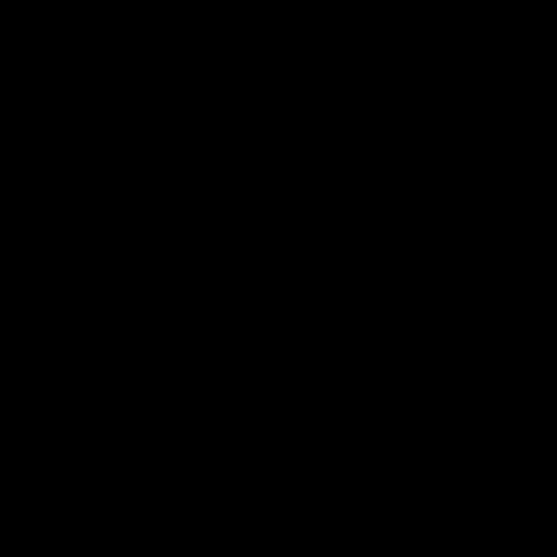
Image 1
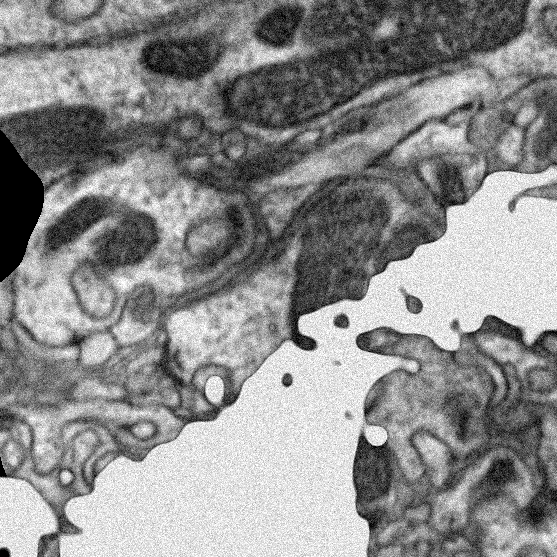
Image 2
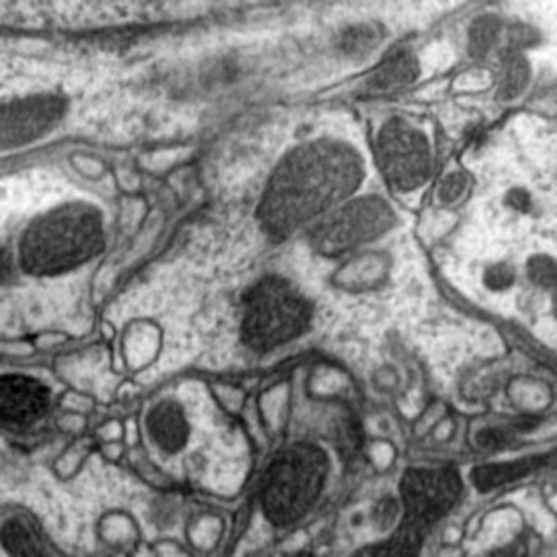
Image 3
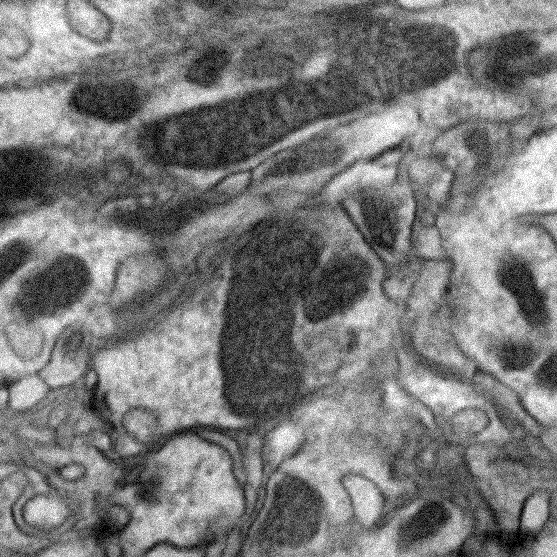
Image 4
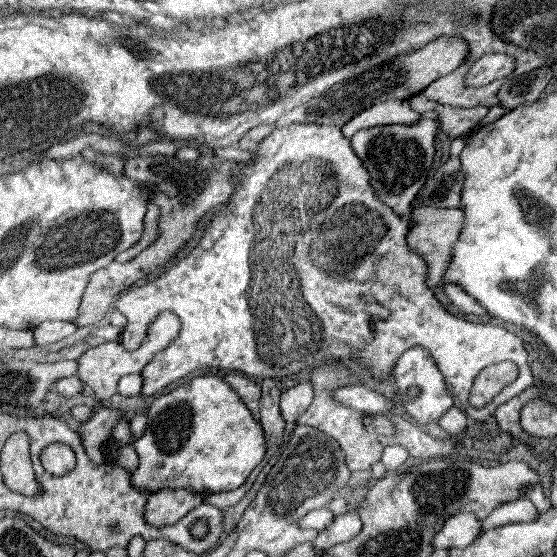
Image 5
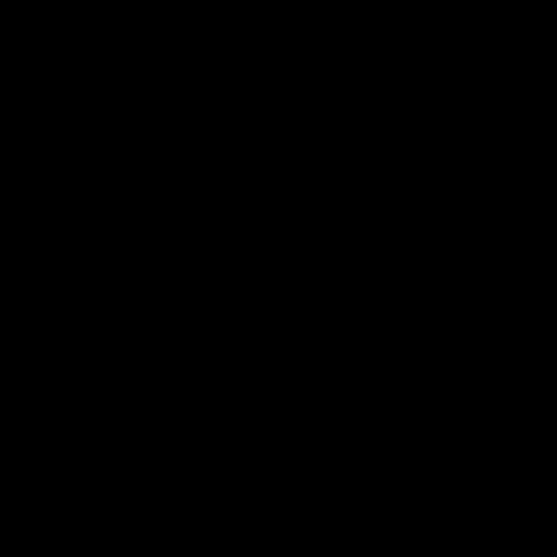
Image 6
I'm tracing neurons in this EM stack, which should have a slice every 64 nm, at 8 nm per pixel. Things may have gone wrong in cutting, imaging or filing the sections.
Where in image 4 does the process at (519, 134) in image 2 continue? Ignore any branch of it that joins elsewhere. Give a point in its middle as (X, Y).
(440, 189)

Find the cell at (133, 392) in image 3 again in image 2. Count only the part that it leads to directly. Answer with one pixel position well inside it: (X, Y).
(166, 394)

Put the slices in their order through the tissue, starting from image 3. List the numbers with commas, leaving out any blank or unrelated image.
3, 5, 4, 2

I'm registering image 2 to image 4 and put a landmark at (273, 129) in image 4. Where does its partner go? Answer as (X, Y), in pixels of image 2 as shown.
(344, 87)

